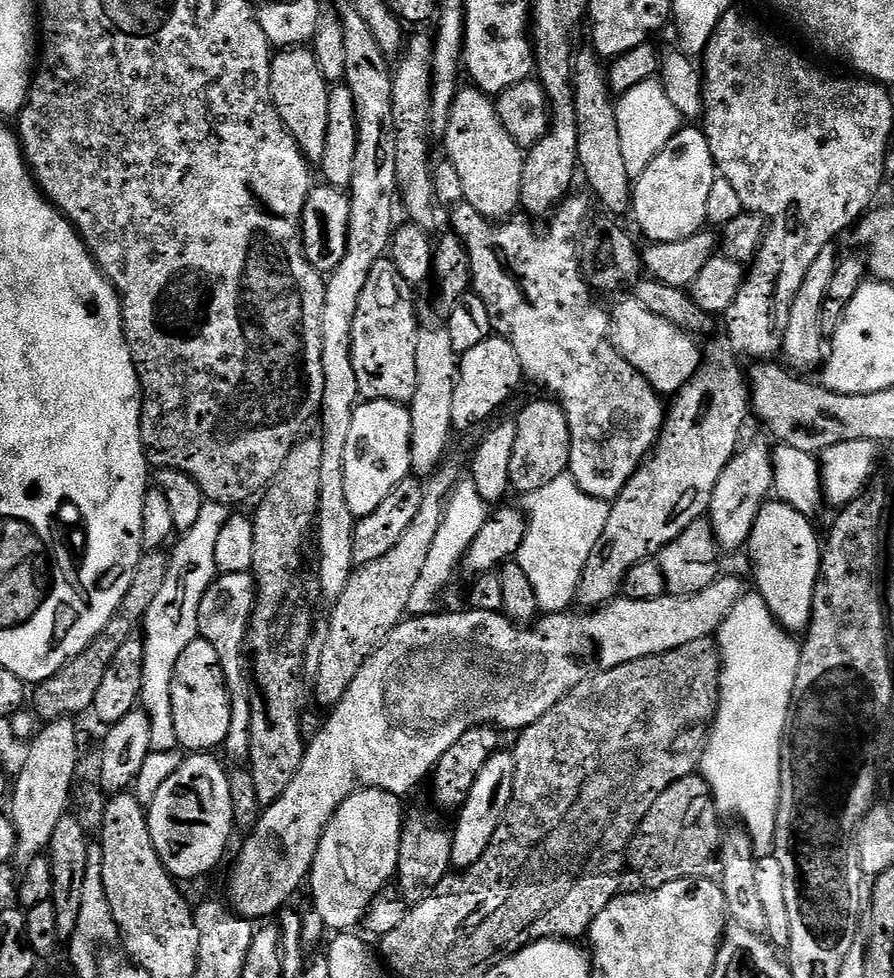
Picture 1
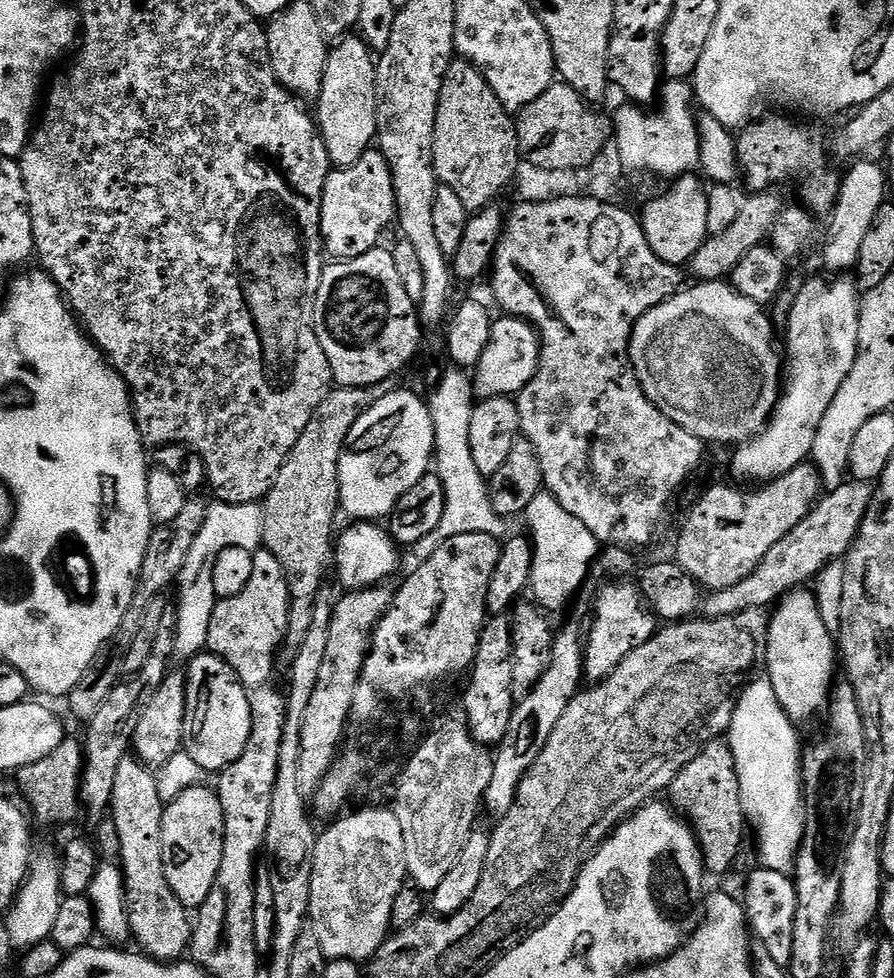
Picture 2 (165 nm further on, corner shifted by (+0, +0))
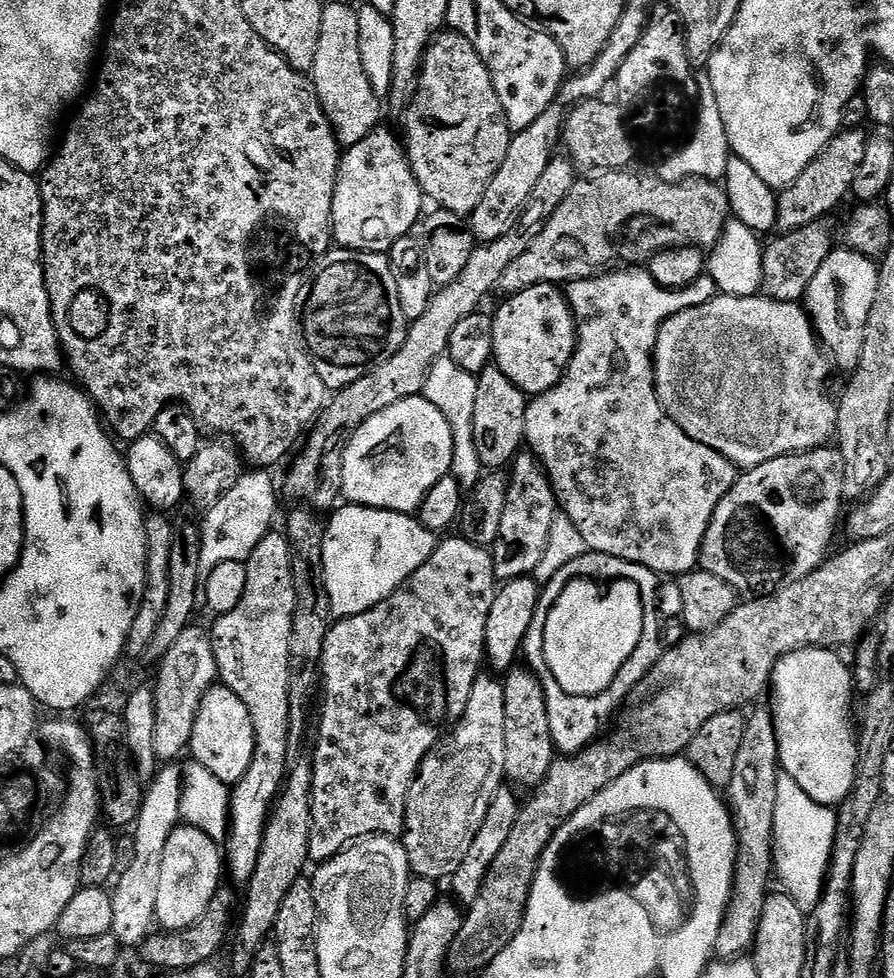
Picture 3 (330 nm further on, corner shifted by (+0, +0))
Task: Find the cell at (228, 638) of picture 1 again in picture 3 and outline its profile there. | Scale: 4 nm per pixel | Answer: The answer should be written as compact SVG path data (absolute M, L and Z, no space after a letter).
M273 530L266 534L266 538L262 538L262 542L258 542L258 546L254 546L254 550L249 554L245 563L246 570L246 588L242 593L242 600L234 610L224 615L215 617L216 625L210 628L212 645L214 646L214 658L216 659L216 671L218 680L223 687L234 690L234 694L238 694L238 698L242 698L242 702L246 702L246 706L250 710L250 722L254 722L254 734L256 735L256 753L250 762L250 770L246 770L246 774L231 789L230 799L228 801L228 835L226 837L226 845L228 844L228 852L226 848L226 872L232 875L231 883L239 886L247 885L254 874L254 866L258 866L258 856L262 850L262 838L264 837L264 827L268 825L268 817L276 803L276 797L279 795L280 789L286 782L286 773L290 768L290 749L288 747L288 735L290 734L290 704L288 702L287 679L290 678L290 630L294 626L294 574L292 573L292 548L288 545L287 535L283 531Z

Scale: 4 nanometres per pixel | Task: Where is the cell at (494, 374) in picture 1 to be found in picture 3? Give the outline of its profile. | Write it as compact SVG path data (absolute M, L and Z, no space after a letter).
M535 284L503 302L505 304L492 316L492 360L495 367L500 368L514 386L518 386L518 390L532 398L541 396L564 377L564 371L576 353L576 320L568 297L557 285Z

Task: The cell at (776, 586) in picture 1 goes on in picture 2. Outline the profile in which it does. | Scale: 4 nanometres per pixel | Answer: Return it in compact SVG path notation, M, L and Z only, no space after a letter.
M797 590L788 593L779 601L776 613L771 613L768 634L766 637L766 649L768 648L768 676L770 686L774 694L778 694L778 702L786 710L786 714L794 722L808 720L815 712L823 713L830 699L830 693L834 687L832 671L838 668L838 648L830 636L826 625L822 622L822 614L819 613L819 602L815 595L808 590Z

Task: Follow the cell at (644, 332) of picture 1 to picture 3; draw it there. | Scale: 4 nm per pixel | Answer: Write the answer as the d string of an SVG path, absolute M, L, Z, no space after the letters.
M717 294L702 306L674 314L660 327L652 379L664 413L689 438L747 470L789 452L825 447L835 437L837 401L824 393L828 364L823 354L812 321L799 303L783 304L763 294L746 298Z

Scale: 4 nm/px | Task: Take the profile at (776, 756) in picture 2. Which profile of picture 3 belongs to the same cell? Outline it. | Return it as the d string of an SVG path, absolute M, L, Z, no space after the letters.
M785 779L778 786L773 832L773 869L779 887L804 913L812 912L824 887L825 874L832 859L834 834L837 832L837 811L829 805L815 803L793 780Z

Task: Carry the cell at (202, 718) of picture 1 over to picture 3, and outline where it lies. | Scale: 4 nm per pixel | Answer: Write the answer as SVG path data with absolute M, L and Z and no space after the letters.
M213 686L206 690L194 718L194 734L190 745L190 756L195 763L206 766L214 778L224 784L235 786L250 770L250 762L256 753L254 722L250 722L250 710L234 690Z

